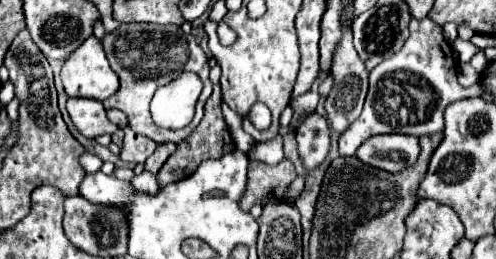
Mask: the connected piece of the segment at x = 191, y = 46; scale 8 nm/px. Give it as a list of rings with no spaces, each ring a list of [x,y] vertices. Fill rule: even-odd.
[[[123,24],[123,28],[129,26],[129,32],[123,34],[123,30],[117,30],[113,34],[107,34],[103,38],[103,48],[105,48],[105,54],[107,54],[107,60],[113,68],[113,72],[119,76],[121,80],[121,86],[117,90],[117,94],[113,94],[111,98],[107,98],[103,102],[103,106],[109,110],[109,108],[117,108],[121,112],[125,112],[129,116],[129,126],[131,130],[135,130],[137,134],[143,134],[151,140],[155,140],[157,144],[167,144],[167,142],[173,142],[173,144],[179,144],[183,142],[195,128],[197,124],[201,122],[203,118],[203,106],[207,102],[207,98],[211,96],[211,80],[209,80],[209,60],[205,56],[205,52],[201,50],[201,46],[197,44],[195,36],[193,34],[185,34],[179,26],[175,24],[167,24],[167,26],[153,26],[153,24]],[[125,50],[141,50],[137,56],[131,54],[127,58],[121,58],[121,54],[125,54]],[[181,72],[195,72],[201,80],[203,80],[203,92],[201,92],[201,98],[197,102],[197,112],[195,112],[195,118],[193,118],[193,124],[187,126],[187,128],[181,128],[181,130],[165,130],[165,128],[159,128],[153,124],[151,120],[151,112],[147,110],[147,98],[151,102],[155,90],[163,84],[169,84],[171,80],[175,80]]]

